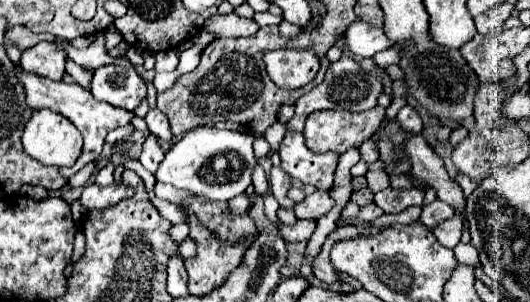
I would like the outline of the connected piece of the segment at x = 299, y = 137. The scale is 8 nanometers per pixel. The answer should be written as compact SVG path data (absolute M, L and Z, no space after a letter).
M289 132L279 146L279 156L281 168L289 176L299 178L303 184L313 184L321 192L329 192L333 188L335 170L339 164L337 152L311 152L301 132Z

